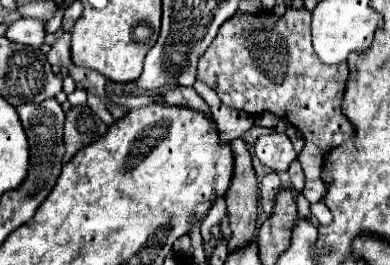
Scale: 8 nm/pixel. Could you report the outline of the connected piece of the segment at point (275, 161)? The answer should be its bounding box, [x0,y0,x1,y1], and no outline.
[254,132,296,172]

